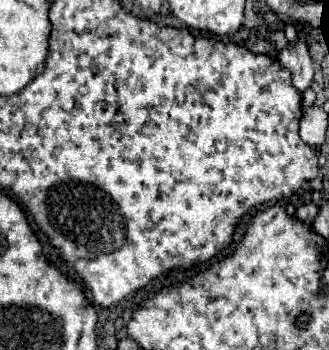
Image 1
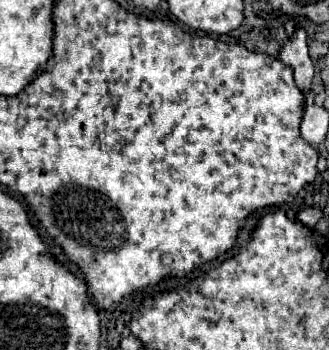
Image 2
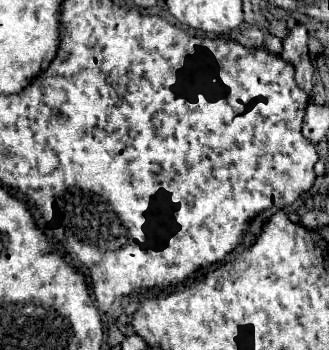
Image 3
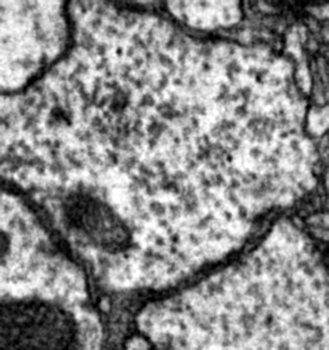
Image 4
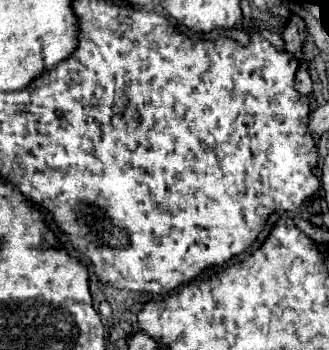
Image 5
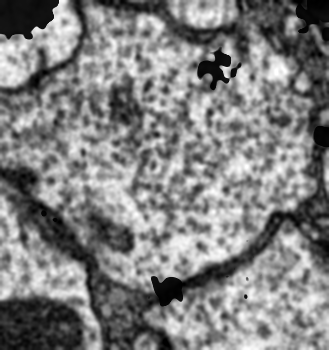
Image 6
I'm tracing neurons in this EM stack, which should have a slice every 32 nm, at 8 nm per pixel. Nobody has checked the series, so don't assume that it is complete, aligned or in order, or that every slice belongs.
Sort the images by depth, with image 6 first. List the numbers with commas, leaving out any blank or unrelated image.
6, 5, 4, 3, 2, 1

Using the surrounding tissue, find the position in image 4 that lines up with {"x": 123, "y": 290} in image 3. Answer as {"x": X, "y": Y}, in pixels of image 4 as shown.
{"x": 123, "y": 290}

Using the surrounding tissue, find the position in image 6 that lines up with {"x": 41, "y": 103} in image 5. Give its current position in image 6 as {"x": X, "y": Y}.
{"x": 41, "y": 103}

